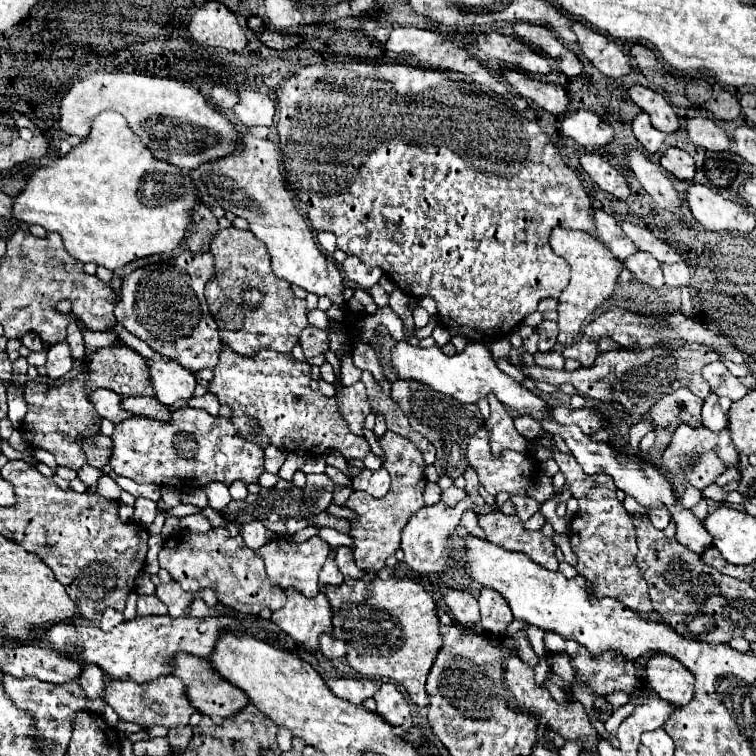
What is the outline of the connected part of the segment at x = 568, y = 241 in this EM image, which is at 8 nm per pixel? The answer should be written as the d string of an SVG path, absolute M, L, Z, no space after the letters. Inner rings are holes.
M557 226L551 232L551 248L555 254L563 256L569 264L571 264L571 280L569 286L563 290L563 294L559 296L559 342L561 344L573 344L577 334L581 332L581 326L585 322L585 318L597 308L601 306L607 298L611 298L615 286L619 284L619 274L623 272L623 262L615 260L615 256L611 256L601 242L597 242L597 238L593 238L591 234L583 232L583 230L569 230L569 228L561 228Z

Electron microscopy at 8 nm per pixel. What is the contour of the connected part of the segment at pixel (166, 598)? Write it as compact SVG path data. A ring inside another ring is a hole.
M171 580L167 584L159 584L157 592L155 592L169 608L169 616L183 616L185 608L189 606L189 602L193 600L193 592L187 592L181 588L179 582Z

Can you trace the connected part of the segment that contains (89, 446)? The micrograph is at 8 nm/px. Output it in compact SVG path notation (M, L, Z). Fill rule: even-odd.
M87 430L81 440L81 450L87 456L87 464L91 464L95 468L103 468L111 458L113 442L109 436L105 436L97 430Z

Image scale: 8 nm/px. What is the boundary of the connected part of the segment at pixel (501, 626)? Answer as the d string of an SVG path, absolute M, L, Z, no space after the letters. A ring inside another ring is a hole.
M491 588L481 590L479 608L481 608L481 626L491 634L503 634L509 622L513 620L511 608L507 606L505 598Z

